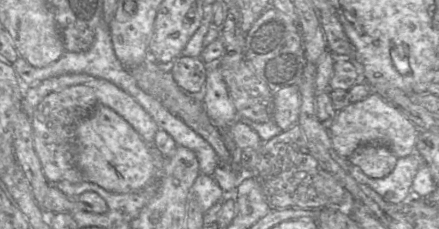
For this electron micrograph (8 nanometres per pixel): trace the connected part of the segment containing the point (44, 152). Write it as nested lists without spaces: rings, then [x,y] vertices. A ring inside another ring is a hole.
[[[85,84],[51,92],[38,104],[32,117],[34,147],[44,175],[51,184],[61,181],[77,184],[84,180],[77,164],[77,128],[81,120],[97,105],[98,99],[94,89]]]

